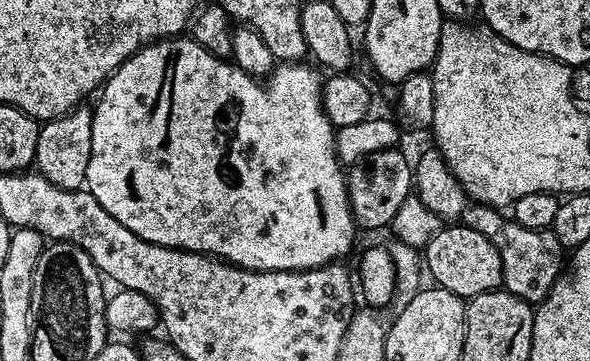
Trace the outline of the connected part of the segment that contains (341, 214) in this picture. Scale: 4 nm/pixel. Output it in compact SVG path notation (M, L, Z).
M176 36L174 38L161 38L158 42L146 43L132 58L125 60L125 64L121 64L111 73L110 78L101 87L101 93L98 95L98 98L100 97L99 103L94 103L91 115L93 120L93 152L89 156L89 172L85 183L87 193L95 197L97 204L101 204L101 208L105 208L105 212L109 212L109 216L121 220L121 224L125 224L125 228L129 228L129 232L141 236L141 240L151 242L154 246L169 246L180 250L189 250L192 254L214 256L224 262L231 263L232 266L240 266L243 270L312 270L318 266L327 266L331 262L343 260L343 257L350 252L351 245L355 242L355 233L357 233L355 218L351 215L351 205L347 199L347 176L340 163L339 155L335 152L336 127L332 126L331 119L323 110L324 79L319 78L320 71L314 65L311 65L312 67L303 65L307 64L298 61L276 65L275 69L266 75L264 82L267 83L262 86L259 83L262 81L258 77L245 73L244 70L235 65L234 61L213 56L200 42L196 42L194 37Z

